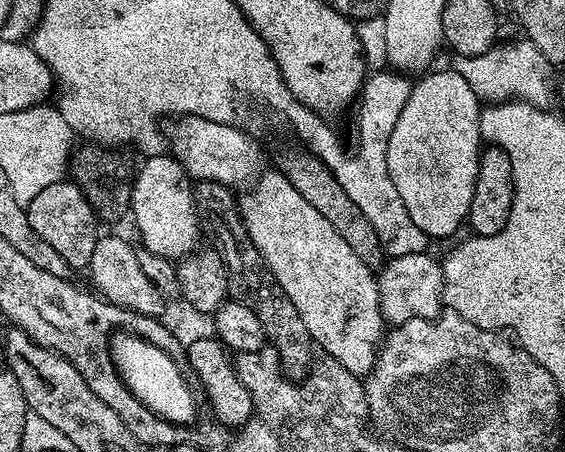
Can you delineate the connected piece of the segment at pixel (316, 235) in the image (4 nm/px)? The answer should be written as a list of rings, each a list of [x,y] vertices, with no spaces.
[[[279,169],[265,170],[260,176],[260,182],[247,193],[241,194],[238,199],[240,216],[246,225],[246,231],[250,233],[250,241],[258,249],[258,253],[264,258],[264,264],[270,269],[270,273],[282,285],[286,297],[294,301],[294,309],[298,309],[298,317],[310,333],[313,344],[320,347],[329,359],[337,359],[350,373],[358,377],[367,376],[372,366],[376,363],[376,356],[382,346],[381,340],[386,335],[386,324],[384,315],[380,311],[380,294],[376,288],[377,276],[373,268],[368,267],[342,241],[342,233],[294,189],[284,172]]]

